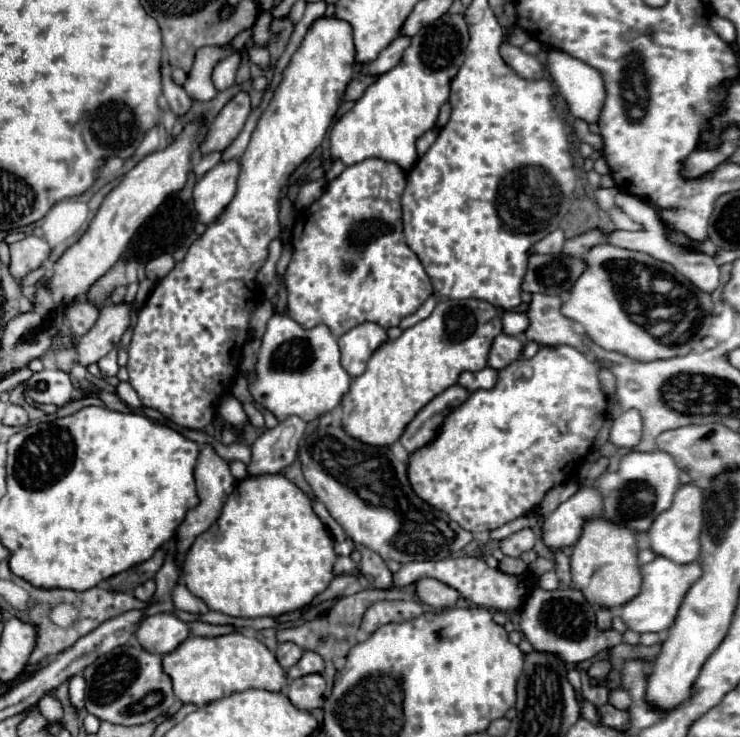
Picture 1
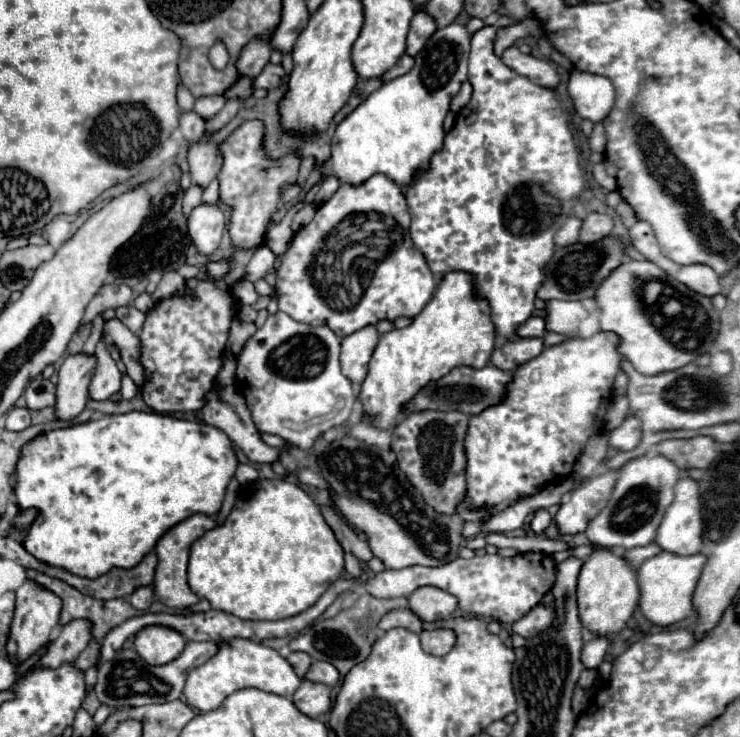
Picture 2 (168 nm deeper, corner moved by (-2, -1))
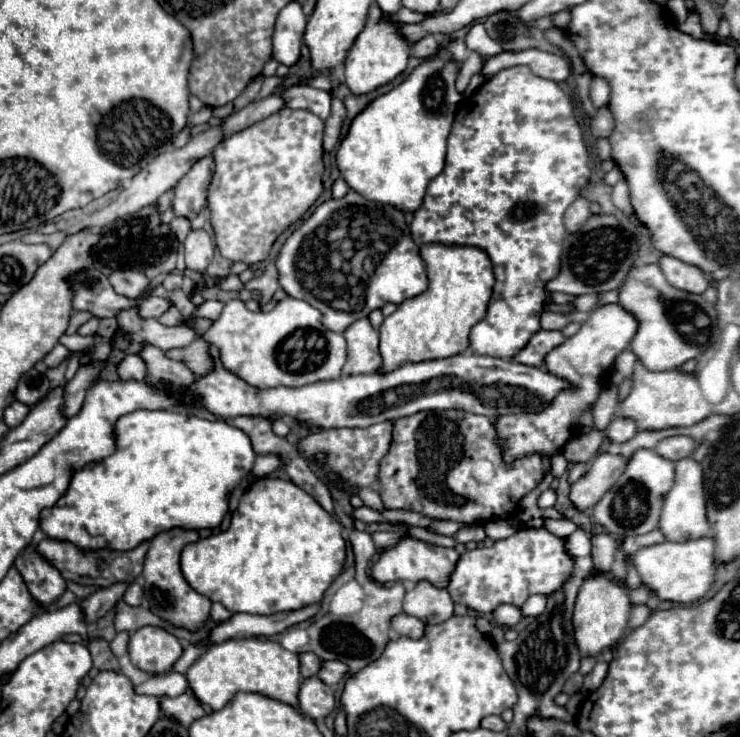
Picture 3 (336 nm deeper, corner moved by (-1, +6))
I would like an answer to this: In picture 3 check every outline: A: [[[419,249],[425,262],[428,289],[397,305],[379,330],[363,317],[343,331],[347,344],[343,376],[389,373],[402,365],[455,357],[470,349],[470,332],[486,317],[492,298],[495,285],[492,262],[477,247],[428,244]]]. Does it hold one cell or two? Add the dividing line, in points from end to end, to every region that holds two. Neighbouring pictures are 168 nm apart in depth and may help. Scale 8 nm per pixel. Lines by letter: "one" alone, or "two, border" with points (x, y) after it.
A: two, border (379, 330), (378, 351), (379, 371)

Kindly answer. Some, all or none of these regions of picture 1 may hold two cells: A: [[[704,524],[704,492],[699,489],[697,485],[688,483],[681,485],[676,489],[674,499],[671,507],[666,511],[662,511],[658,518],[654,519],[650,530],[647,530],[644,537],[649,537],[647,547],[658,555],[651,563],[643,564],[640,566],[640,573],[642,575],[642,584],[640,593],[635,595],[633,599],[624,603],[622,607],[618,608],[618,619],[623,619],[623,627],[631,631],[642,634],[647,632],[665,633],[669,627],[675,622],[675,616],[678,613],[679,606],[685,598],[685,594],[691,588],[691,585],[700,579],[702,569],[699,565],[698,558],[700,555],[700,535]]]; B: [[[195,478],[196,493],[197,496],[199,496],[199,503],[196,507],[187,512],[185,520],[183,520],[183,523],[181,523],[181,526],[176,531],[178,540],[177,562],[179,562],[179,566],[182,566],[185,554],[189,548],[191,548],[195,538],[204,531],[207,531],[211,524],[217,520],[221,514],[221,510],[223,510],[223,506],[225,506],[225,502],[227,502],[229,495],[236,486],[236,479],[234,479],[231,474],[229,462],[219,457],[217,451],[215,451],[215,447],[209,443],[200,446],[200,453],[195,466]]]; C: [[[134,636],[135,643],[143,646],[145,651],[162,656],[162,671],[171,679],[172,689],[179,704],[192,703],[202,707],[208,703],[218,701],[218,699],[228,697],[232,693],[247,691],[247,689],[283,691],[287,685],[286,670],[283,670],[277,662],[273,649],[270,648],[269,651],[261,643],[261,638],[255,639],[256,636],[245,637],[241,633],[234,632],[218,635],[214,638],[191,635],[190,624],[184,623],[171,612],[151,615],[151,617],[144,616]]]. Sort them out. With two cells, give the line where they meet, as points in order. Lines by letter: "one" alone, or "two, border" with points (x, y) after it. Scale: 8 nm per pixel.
A: two, border (658, 556), (662, 555), (679, 563), (697, 562)
B: one
C: two, border (190, 634), (173, 650), (166, 652), (162, 656)

